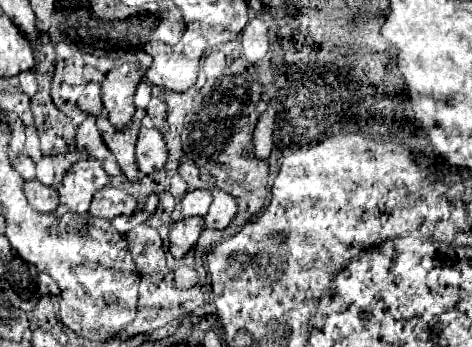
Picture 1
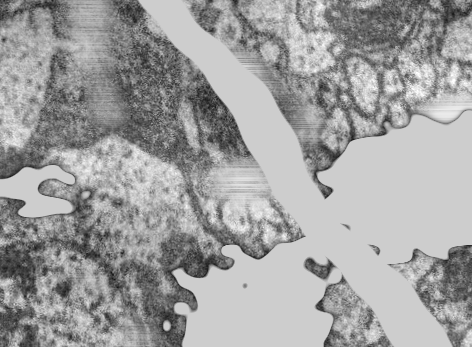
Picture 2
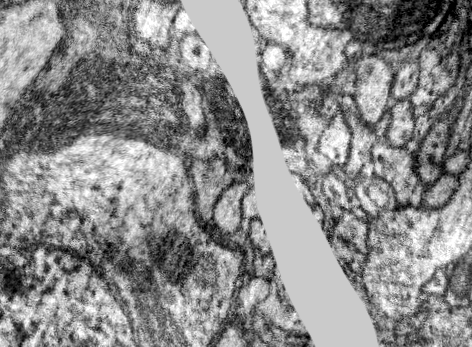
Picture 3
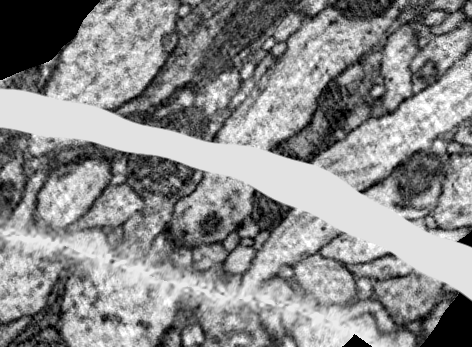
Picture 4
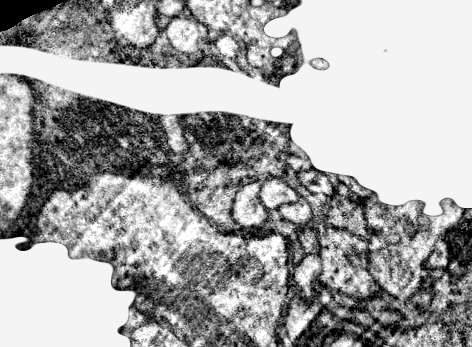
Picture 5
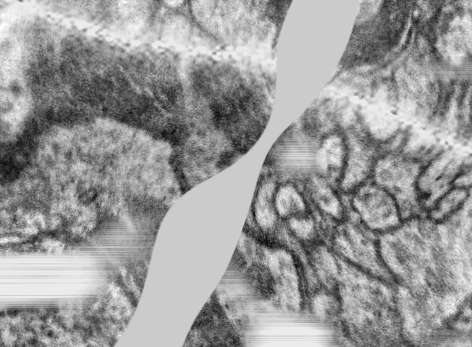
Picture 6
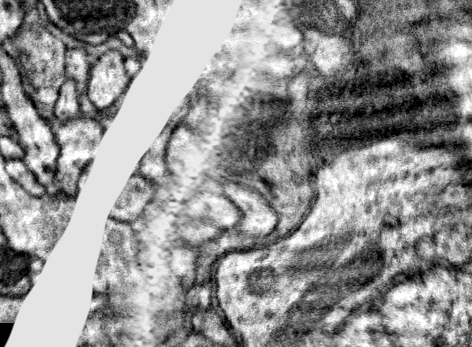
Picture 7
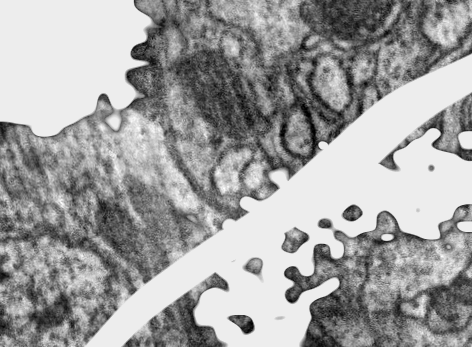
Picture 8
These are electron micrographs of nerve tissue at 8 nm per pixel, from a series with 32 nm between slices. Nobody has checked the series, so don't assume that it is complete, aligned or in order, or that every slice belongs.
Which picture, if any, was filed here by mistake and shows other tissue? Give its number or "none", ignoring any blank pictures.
4

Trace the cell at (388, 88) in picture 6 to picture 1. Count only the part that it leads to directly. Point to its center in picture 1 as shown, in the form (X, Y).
(90, 103)

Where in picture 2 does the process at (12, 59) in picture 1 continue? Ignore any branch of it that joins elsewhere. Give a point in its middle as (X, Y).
(469, 36)

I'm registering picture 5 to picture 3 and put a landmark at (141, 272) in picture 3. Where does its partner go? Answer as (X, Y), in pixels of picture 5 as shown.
(184, 295)

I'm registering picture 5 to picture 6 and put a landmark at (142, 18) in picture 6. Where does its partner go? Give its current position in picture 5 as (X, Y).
(147, 33)

